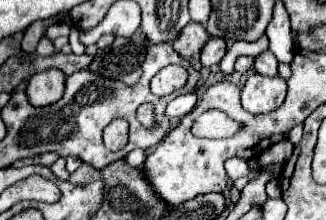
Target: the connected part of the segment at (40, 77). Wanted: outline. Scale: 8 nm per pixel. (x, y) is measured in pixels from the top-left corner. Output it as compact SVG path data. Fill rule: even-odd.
M47 69L35 73L27 85L29 103L35 107L45 107L59 101L59 97L63 97L65 91L65 79L67 75L59 69Z

